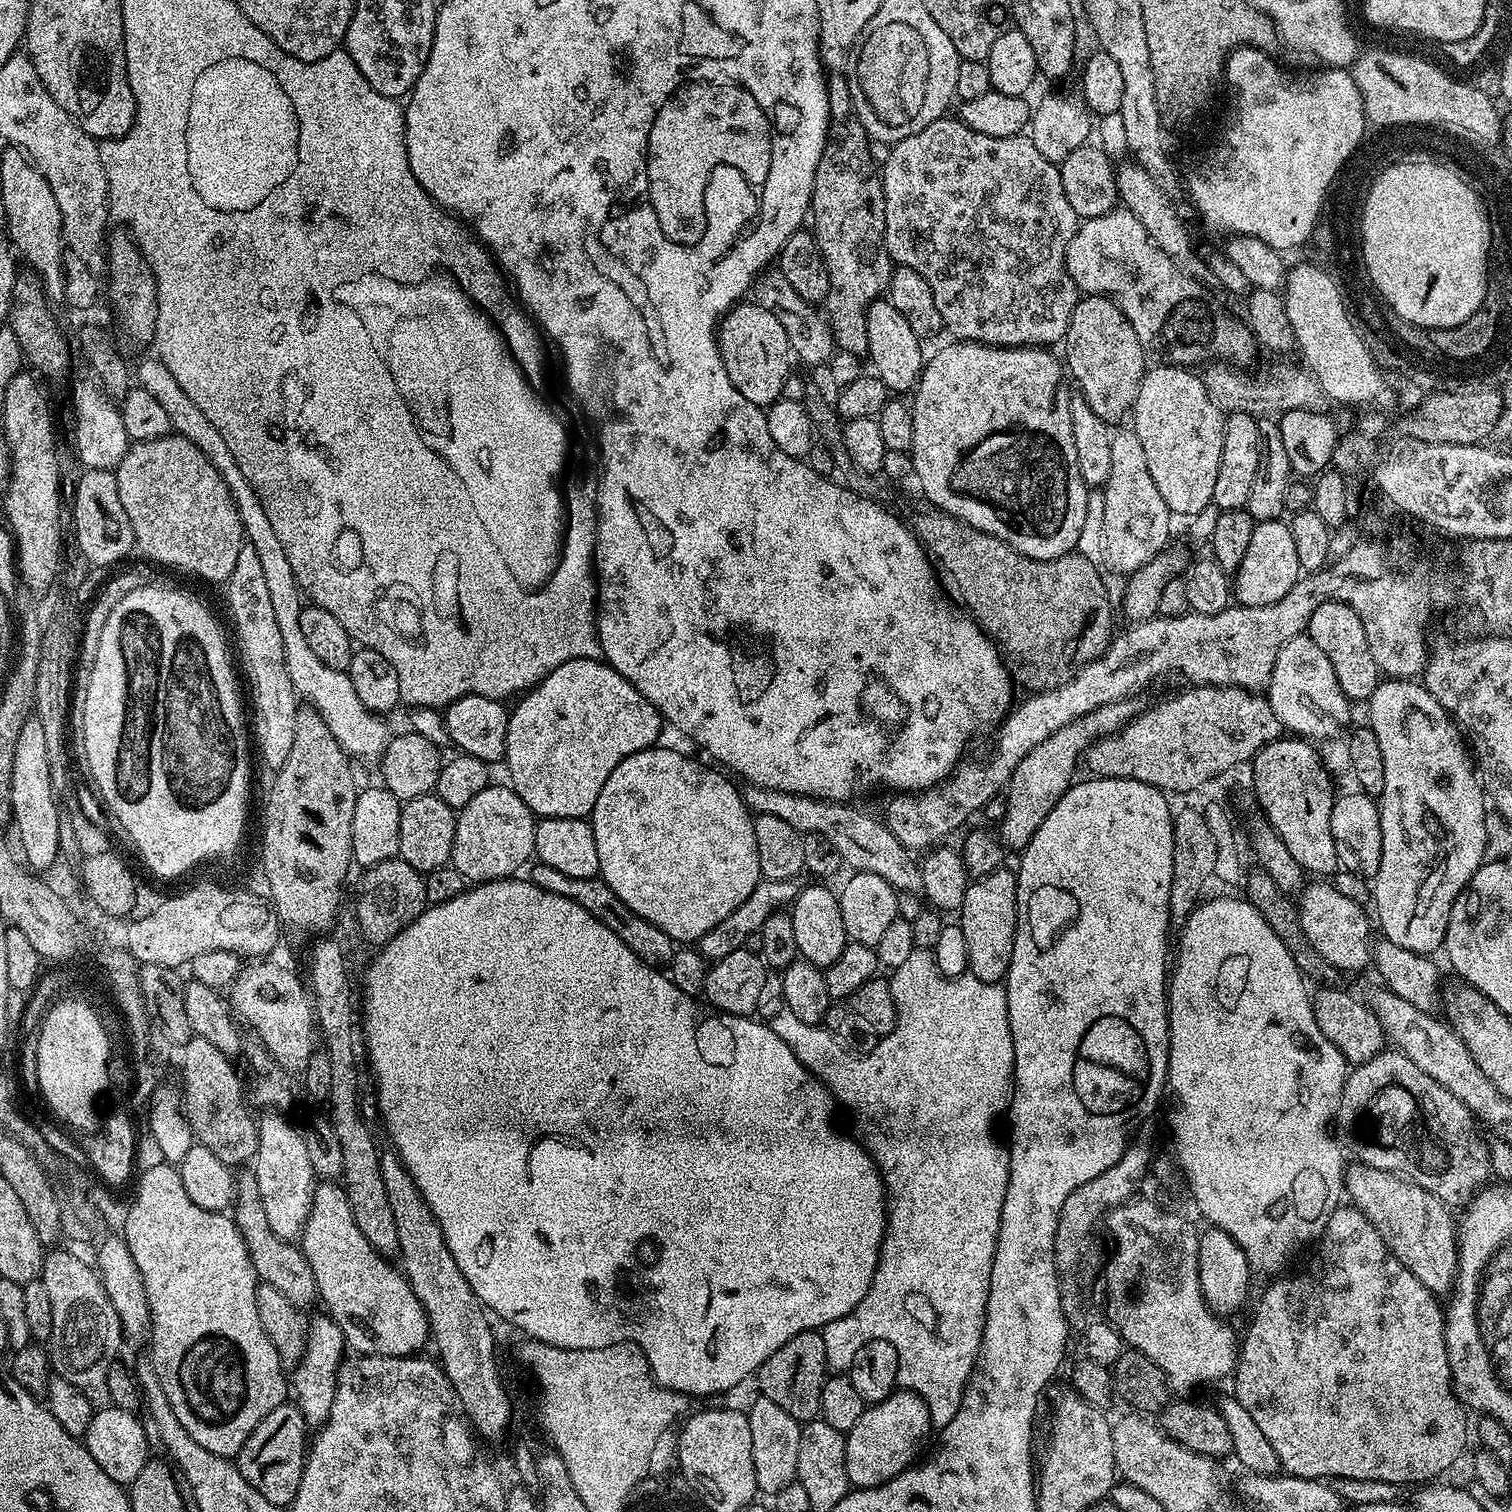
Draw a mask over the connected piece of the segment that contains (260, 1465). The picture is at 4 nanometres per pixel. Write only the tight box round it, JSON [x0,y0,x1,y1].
[234,1402,308,1506]

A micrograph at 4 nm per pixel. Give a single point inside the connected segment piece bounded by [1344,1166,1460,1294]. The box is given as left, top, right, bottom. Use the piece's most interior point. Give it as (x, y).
(1418, 1229)

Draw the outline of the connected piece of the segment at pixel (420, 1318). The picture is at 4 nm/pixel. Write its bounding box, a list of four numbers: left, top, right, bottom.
[298,1182,430,1356]

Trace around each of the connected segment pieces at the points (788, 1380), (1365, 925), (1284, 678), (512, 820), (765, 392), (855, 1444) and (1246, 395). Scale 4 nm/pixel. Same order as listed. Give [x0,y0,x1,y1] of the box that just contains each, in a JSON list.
[[758,1331,830,1422],[1298,883,1374,973],[1266,634,1353,740],[451,782,537,882],[718,302,790,406],[844,1390,933,1489],[1203,362,1322,418]]

